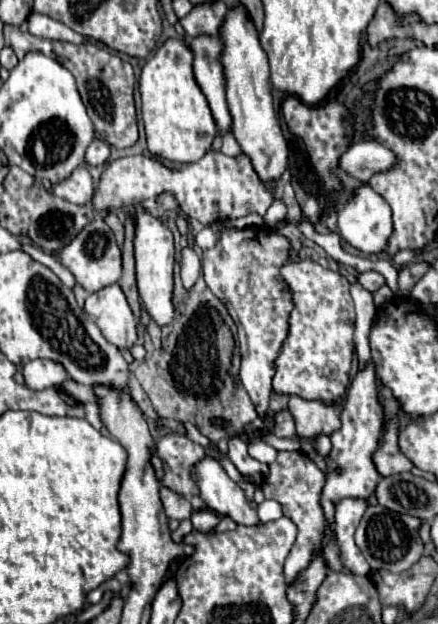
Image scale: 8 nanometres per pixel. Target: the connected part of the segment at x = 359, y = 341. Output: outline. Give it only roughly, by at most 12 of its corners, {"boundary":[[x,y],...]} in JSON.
{"boundary":[[358,282],[350,287],[357,312],[355,352],[367,366],[369,330],[377,314],[372,294]]}

